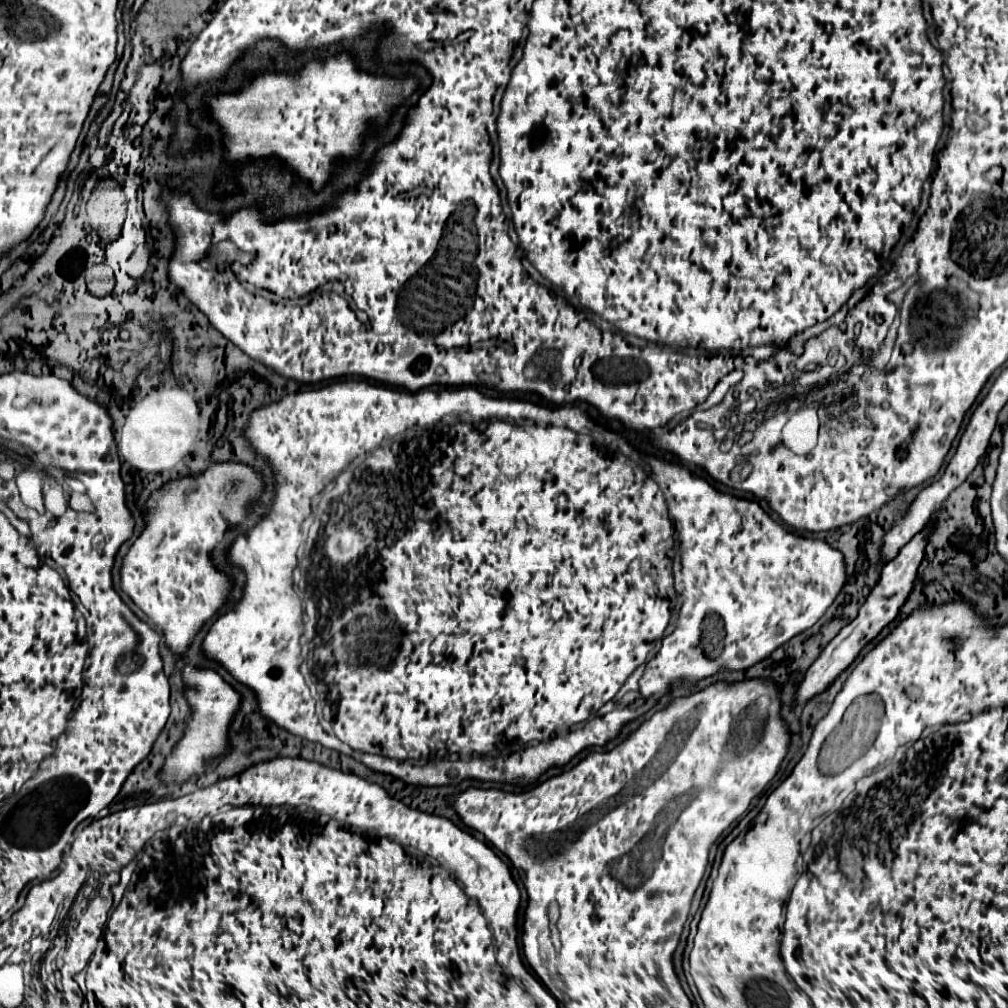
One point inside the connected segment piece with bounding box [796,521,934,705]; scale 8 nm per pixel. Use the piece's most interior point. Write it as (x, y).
(889, 594)

